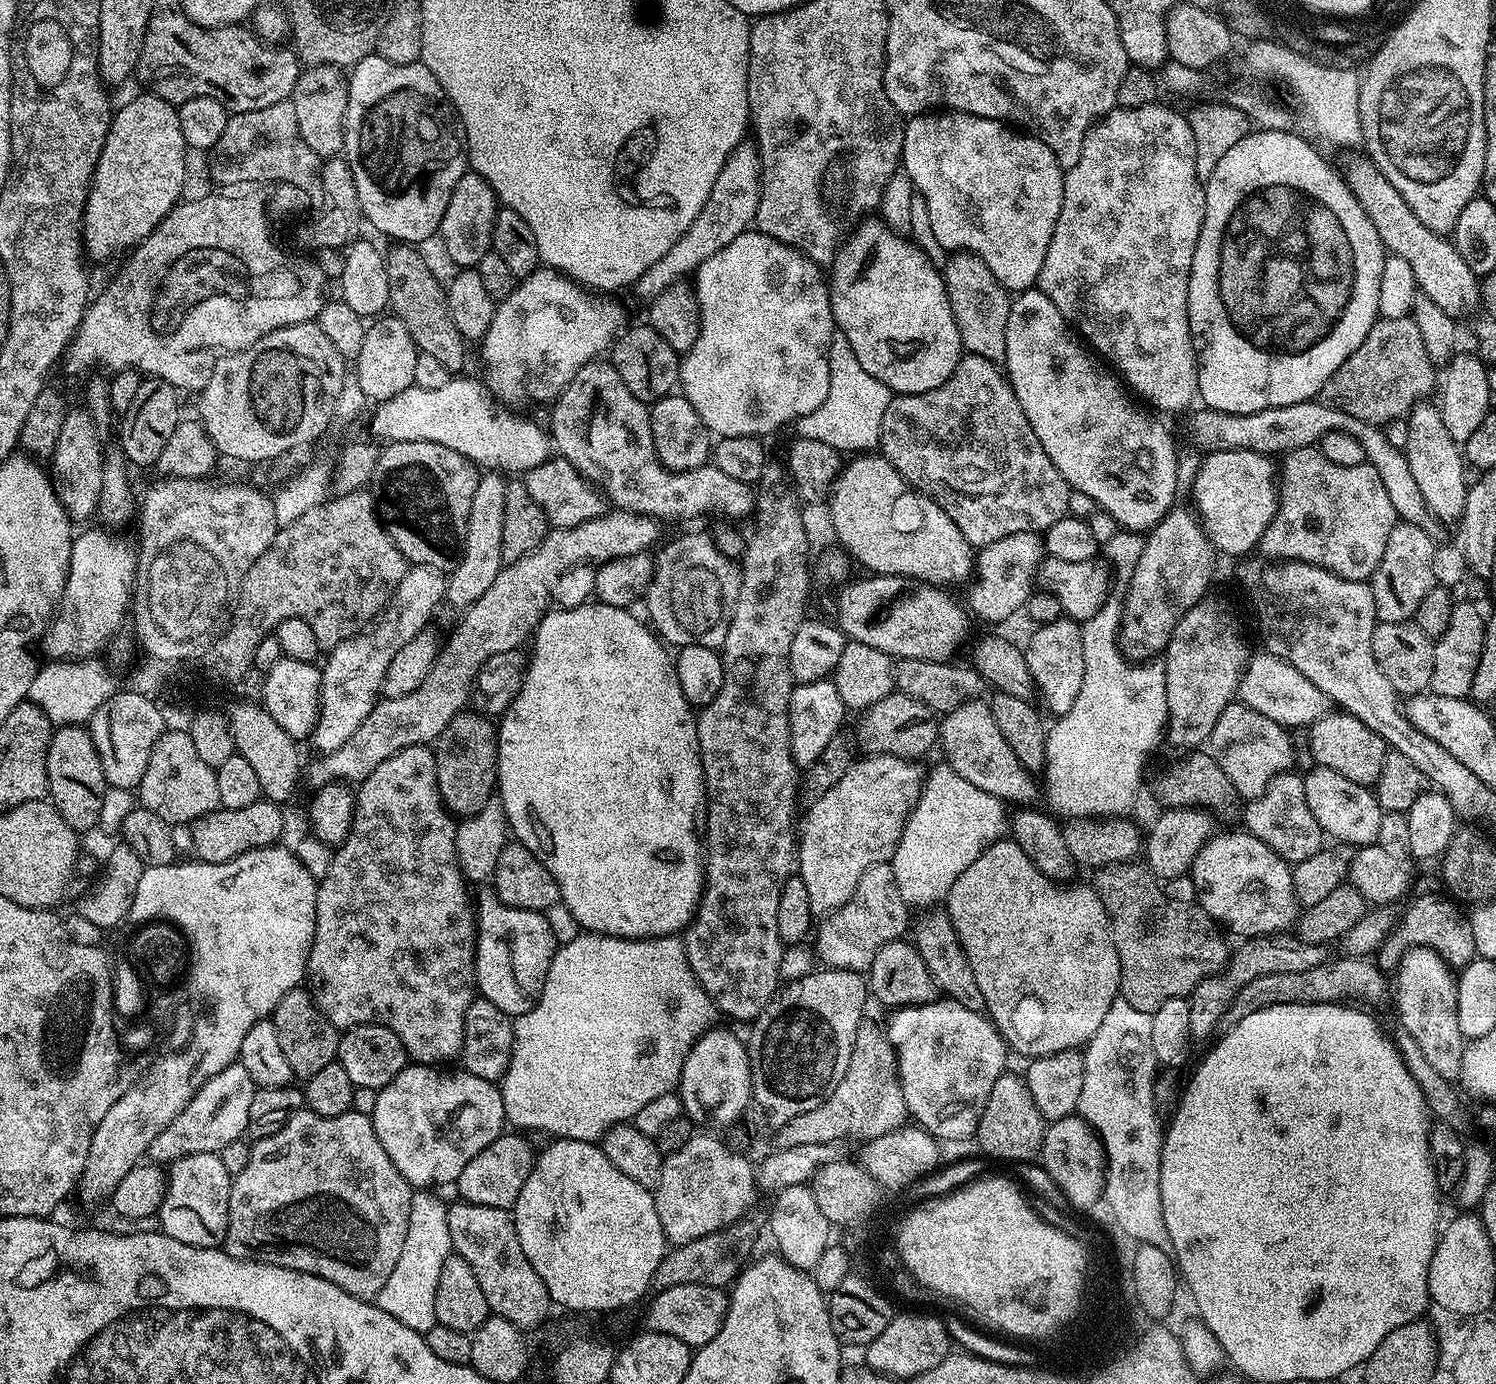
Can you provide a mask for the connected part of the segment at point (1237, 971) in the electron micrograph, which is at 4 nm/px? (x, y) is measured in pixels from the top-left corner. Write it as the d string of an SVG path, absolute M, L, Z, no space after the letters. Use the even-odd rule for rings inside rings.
M1248 938L1243 941L1244 944L1240 949L1233 951L1227 968L1222 973L1202 981L1197 988L1192 991L1192 995L1188 1000L1190 1006L1190 1030L1193 1037L1197 1041L1204 1040L1213 1031L1219 1029L1222 1014L1226 1014L1226 1010L1230 1006L1230 1002L1234 998L1238 998L1240 993L1249 982L1254 982L1254 978L1262 978L1262 974L1299 974L1302 970L1311 970L1314 966L1322 966L1330 958L1330 948L1327 944L1306 944L1297 943L1297 948L1292 944L1279 944L1276 938Z

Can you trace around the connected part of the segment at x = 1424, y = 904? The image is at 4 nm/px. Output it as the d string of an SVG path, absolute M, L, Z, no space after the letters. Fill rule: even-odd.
M1428 892L1425 896L1418 897L1405 910L1404 917L1401 918L1400 925L1392 936L1392 945L1388 948L1390 955L1396 958L1405 950L1428 948L1430 951L1437 952L1453 970L1464 968L1469 962L1477 959L1471 919L1466 916L1464 918L1460 913L1461 905L1455 899L1444 896L1435 896L1434 893Z

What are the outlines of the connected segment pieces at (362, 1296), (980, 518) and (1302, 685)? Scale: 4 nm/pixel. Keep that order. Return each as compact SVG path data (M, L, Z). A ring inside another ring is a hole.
M301 1110L295 1112L284 1123L282 1130L270 1134L266 1138L255 1141L251 1145L250 1162L242 1169L242 1174L233 1176L230 1190L230 1206L228 1207L228 1229L222 1245L236 1260L254 1260L257 1264L273 1264L289 1268L295 1272L314 1274L318 1278L326 1278L326 1282L334 1282L346 1294L359 1300L375 1301L376 1295L386 1286L386 1278L394 1271L398 1257L402 1254L402 1245L406 1243L406 1226L410 1226L410 1198L414 1191L412 1185L398 1174L398 1166L390 1162L390 1154L382 1150L382 1142L378 1142L378 1134L374 1134L371 1115L364 1116L359 1110L343 1112L337 1116L320 1116L316 1112Z
M964 354L960 357L956 373L946 382L942 382L942 386L938 386L934 390L926 390L922 394L893 395L891 402L886 406L886 414L882 414L878 445L879 451L895 466L898 474L902 474L917 492L923 492L938 507L946 510L946 514L952 519L954 526L958 526L958 530L962 530L966 542L970 542L973 549L976 550L985 548L990 542L998 542L998 538L1006 538L1010 534L1022 534L1023 532L1043 534L1048 531L1050 526L1054 526L1054 522L1064 519L1070 512L1068 483L1064 481L1062 474L1054 466L1054 462L1050 462L1050 454L1046 454L1046 450L1042 450L1042 442L1038 442L1038 434L1034 434L1034 426L1030 426L1012 386L1008 382L1007 375L1001 369L999 372L996 368L999 367L995 360Z
M1259 655L1249 659L1240 678L1239 703L1245 704L1250 710L1258 710L1258 714L1266 714L1266 718L1283 724L1288 730L1310 726L1324 715L1330 701L1322 694L1322 690L1318 690L1318 686L1310 682L1310 678L1302 678L1294 666L1276 656Z

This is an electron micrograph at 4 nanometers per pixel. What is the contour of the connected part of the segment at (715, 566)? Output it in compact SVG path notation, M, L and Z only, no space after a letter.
M711 535L709 537L680 536L677 540L670 541L660 553L655 553L652 580L648 583L646 593L649 616L647 619L660 639L669 645L676 644L677 649L693 644L720 650L726 642L726 630L730 630L730 622L734 618L734 606L738 602L739 593L740 568L737 561L727 560L716 549L716 541Z

